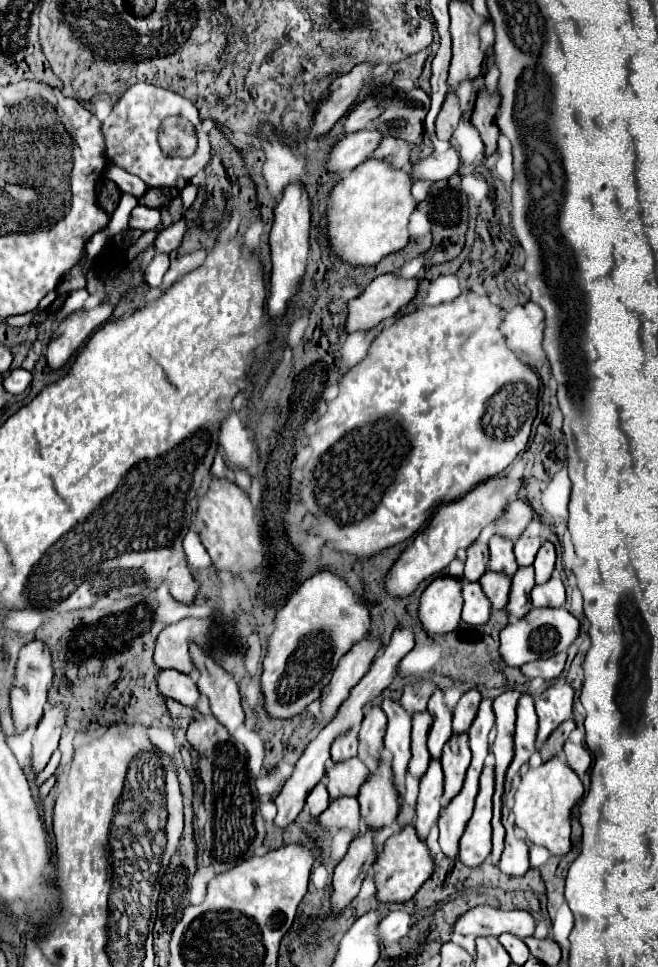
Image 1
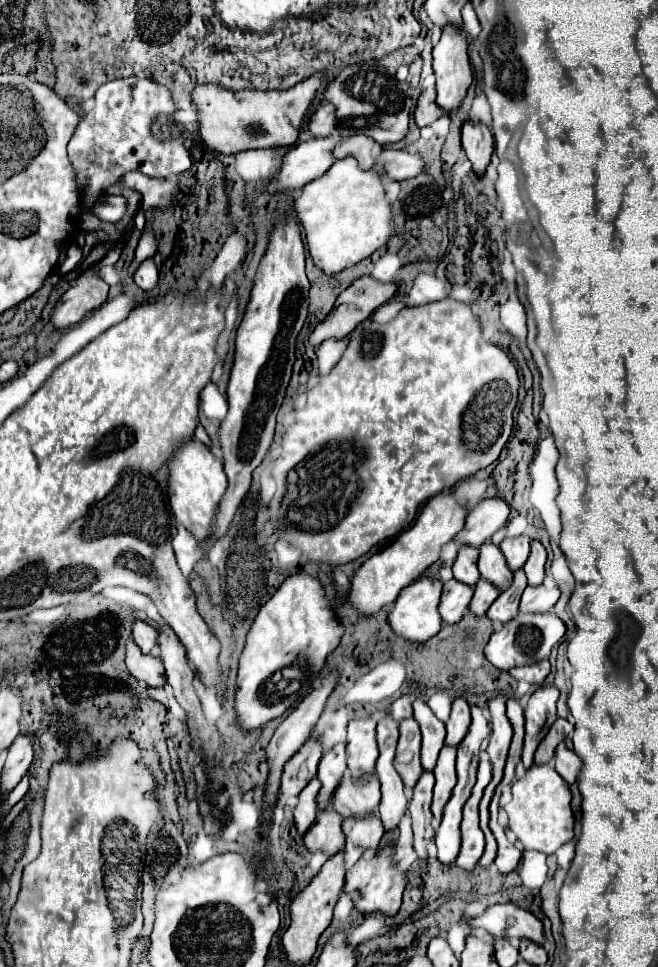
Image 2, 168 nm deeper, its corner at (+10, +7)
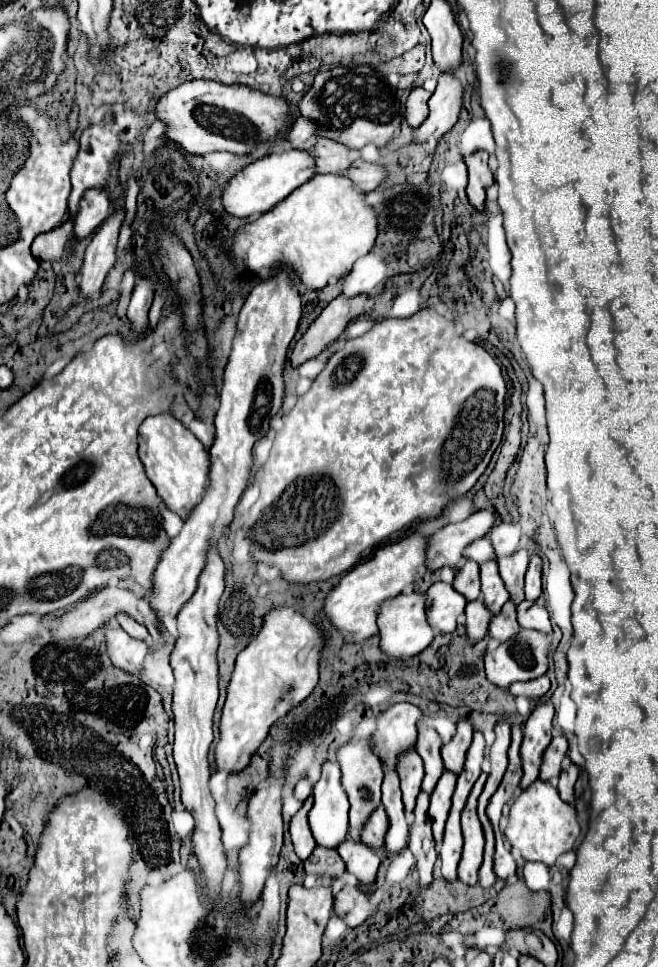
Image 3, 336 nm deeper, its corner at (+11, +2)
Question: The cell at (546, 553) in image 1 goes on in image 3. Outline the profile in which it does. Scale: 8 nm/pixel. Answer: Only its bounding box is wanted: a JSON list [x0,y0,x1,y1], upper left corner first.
[525,554,543,602]

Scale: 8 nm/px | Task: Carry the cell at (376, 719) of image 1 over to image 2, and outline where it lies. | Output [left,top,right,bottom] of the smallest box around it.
[346,717,378,777]

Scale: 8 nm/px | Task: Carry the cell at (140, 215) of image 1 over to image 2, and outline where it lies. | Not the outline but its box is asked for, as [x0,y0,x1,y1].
[94,195,128,223]

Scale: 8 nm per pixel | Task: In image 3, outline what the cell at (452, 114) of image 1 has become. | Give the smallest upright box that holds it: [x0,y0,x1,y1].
[405,88,429,128]

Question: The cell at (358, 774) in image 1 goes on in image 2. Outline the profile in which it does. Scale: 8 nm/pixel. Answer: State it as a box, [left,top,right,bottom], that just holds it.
[330,773,380,817]

